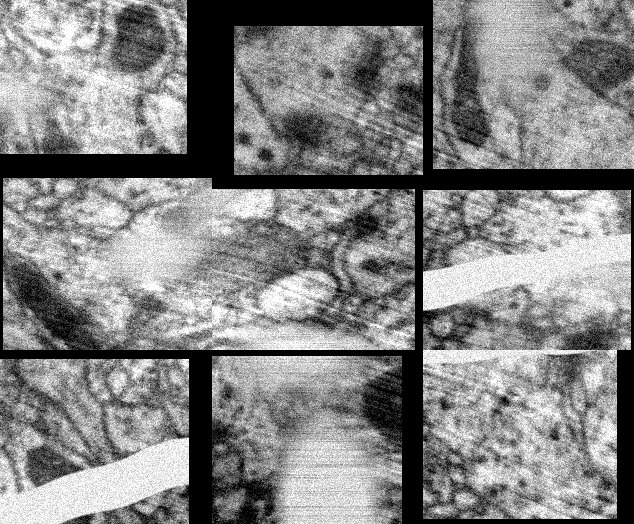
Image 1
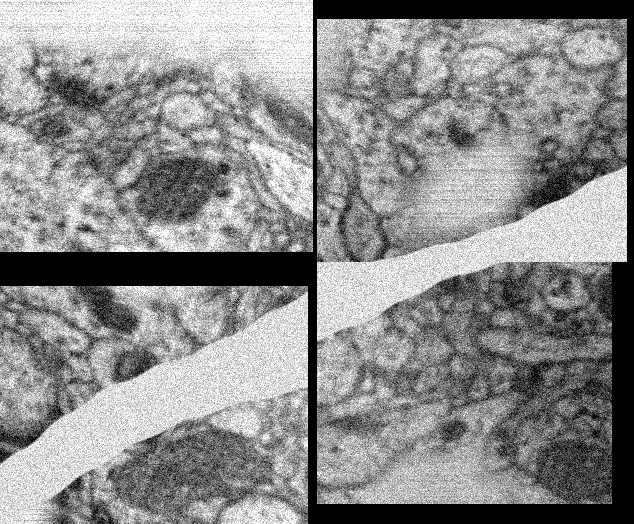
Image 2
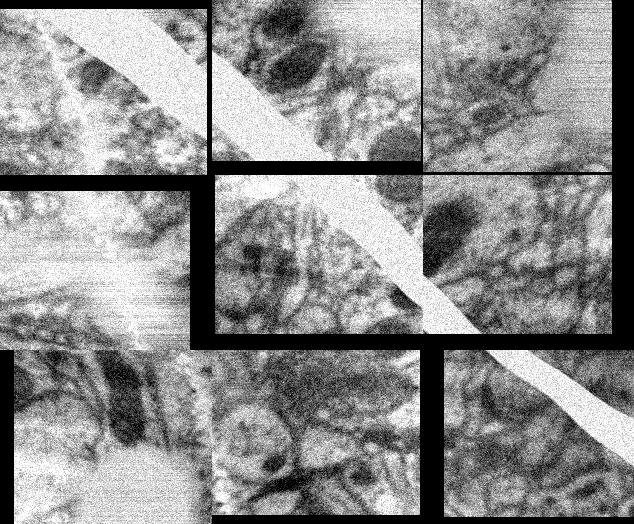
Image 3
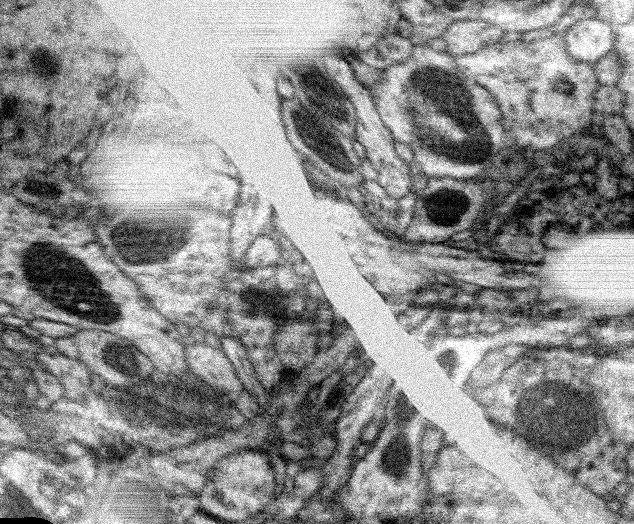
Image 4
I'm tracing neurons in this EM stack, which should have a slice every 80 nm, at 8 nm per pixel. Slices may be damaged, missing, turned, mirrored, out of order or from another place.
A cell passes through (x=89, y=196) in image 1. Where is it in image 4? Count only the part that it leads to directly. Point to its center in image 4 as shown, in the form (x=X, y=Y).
(x=56, y=330)

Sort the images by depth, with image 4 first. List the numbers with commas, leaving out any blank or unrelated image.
4, 3, 2, 1

